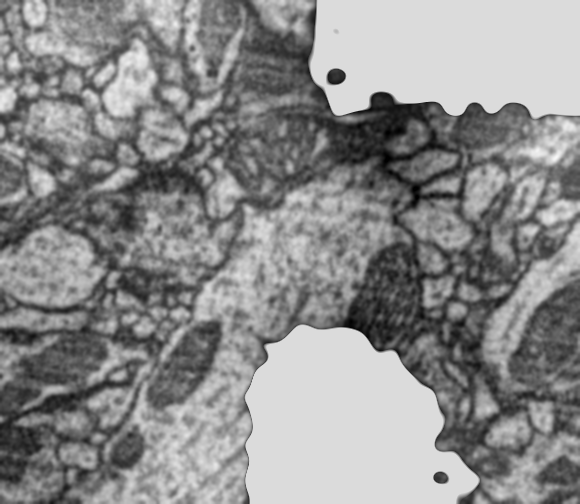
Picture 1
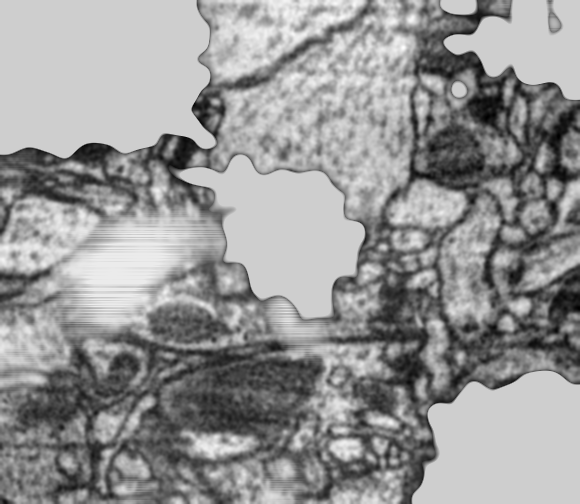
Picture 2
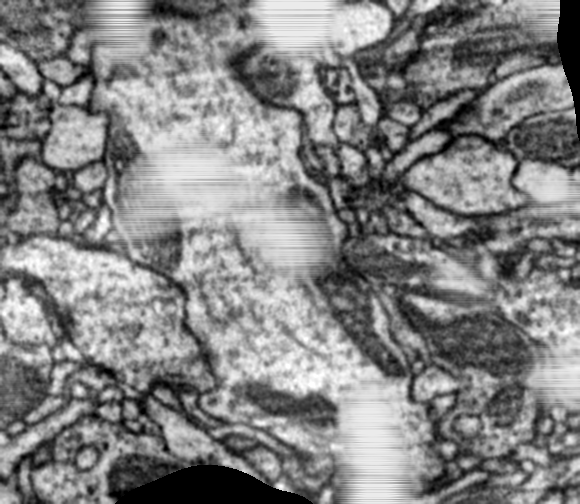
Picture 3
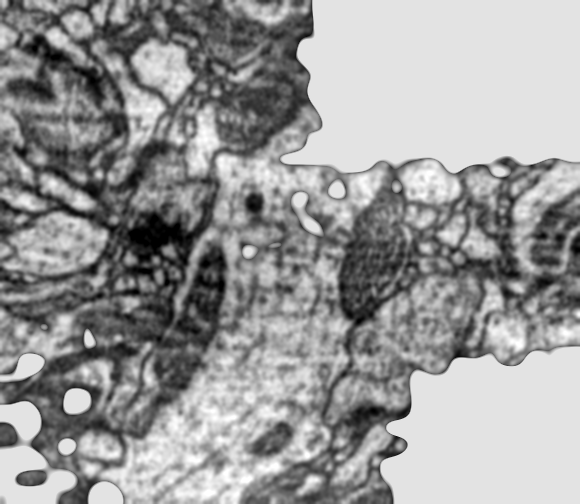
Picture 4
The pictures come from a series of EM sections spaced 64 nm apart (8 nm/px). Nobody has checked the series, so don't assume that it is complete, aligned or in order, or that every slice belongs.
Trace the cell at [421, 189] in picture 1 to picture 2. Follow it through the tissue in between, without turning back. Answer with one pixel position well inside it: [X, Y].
[423, 101]

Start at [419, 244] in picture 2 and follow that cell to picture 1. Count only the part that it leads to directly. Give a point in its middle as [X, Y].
[435, 263]

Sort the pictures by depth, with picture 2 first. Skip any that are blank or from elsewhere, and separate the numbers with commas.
2, 3, 4, 1

